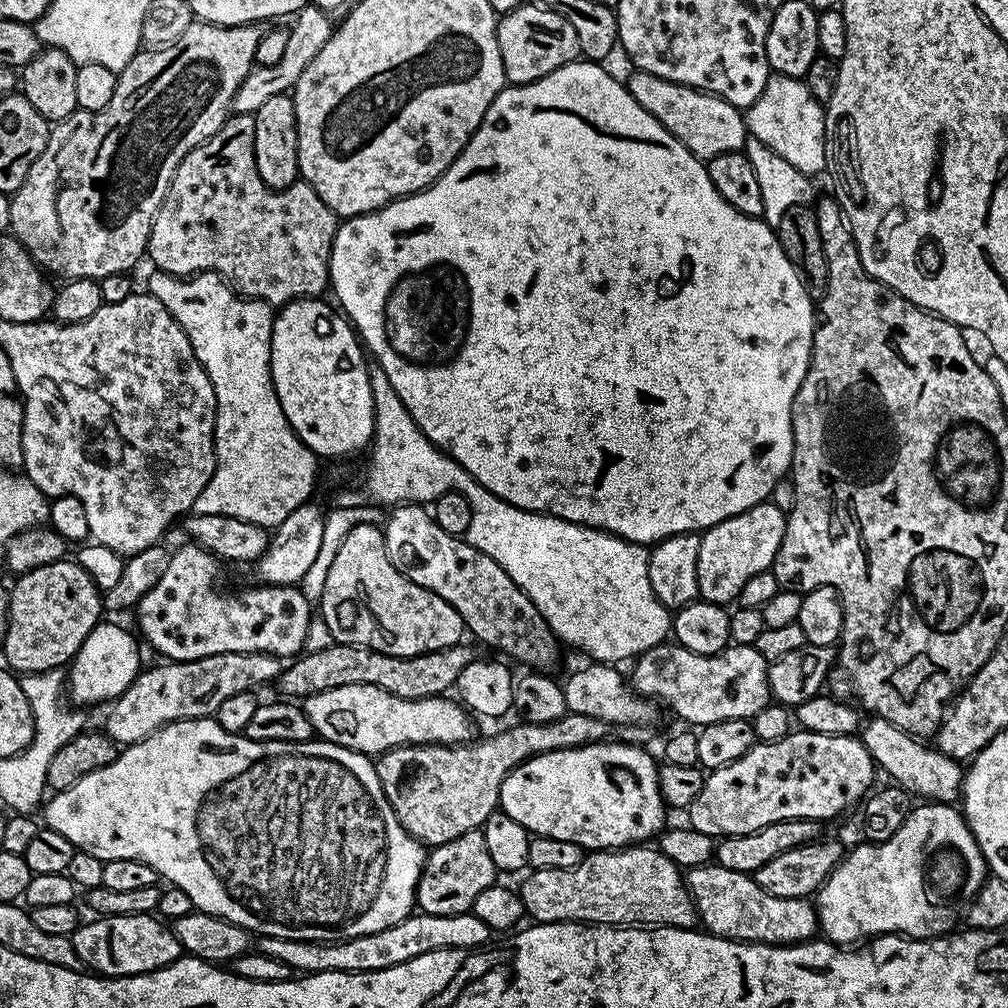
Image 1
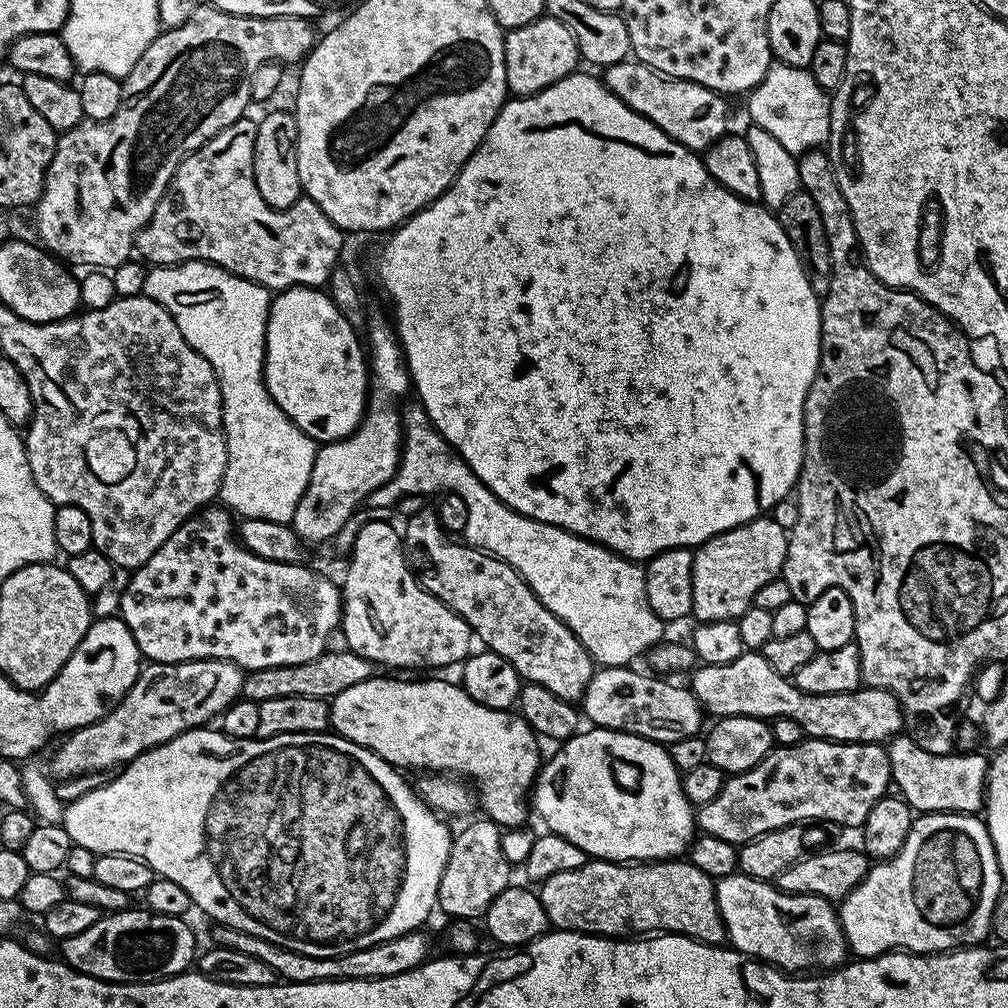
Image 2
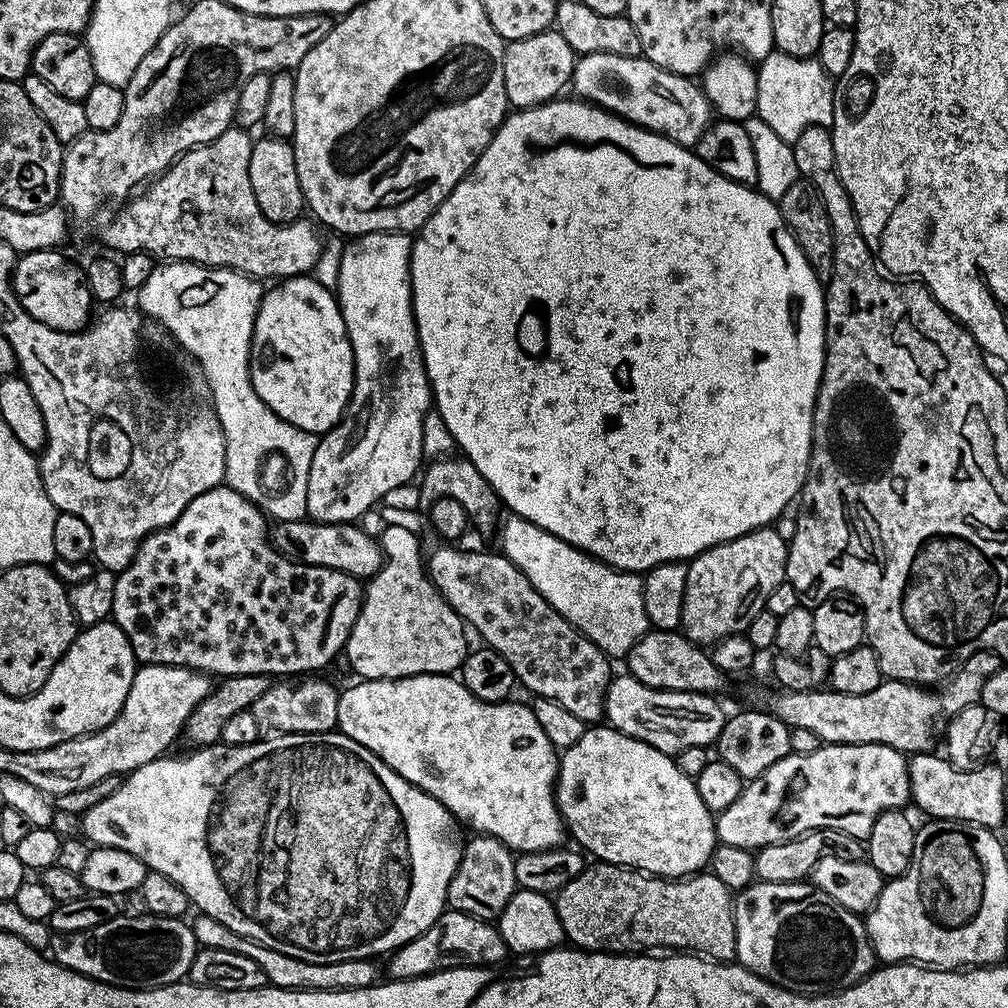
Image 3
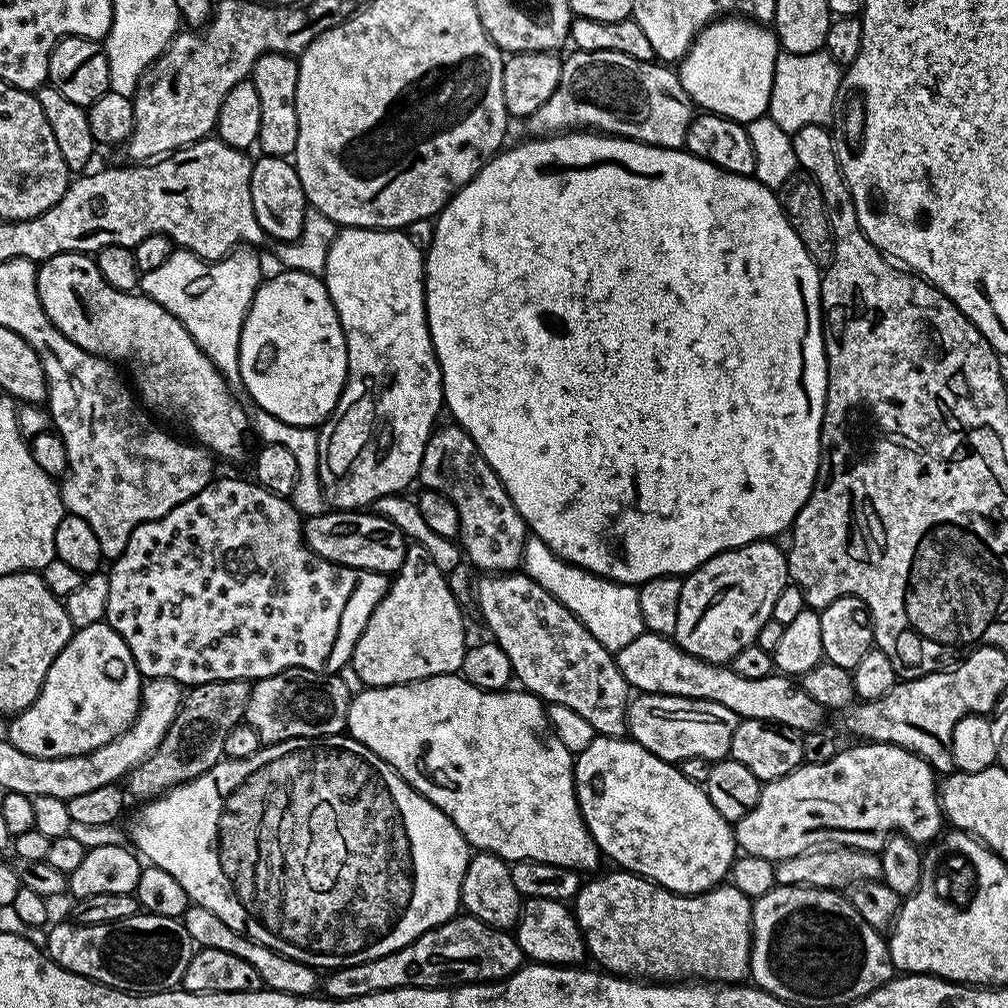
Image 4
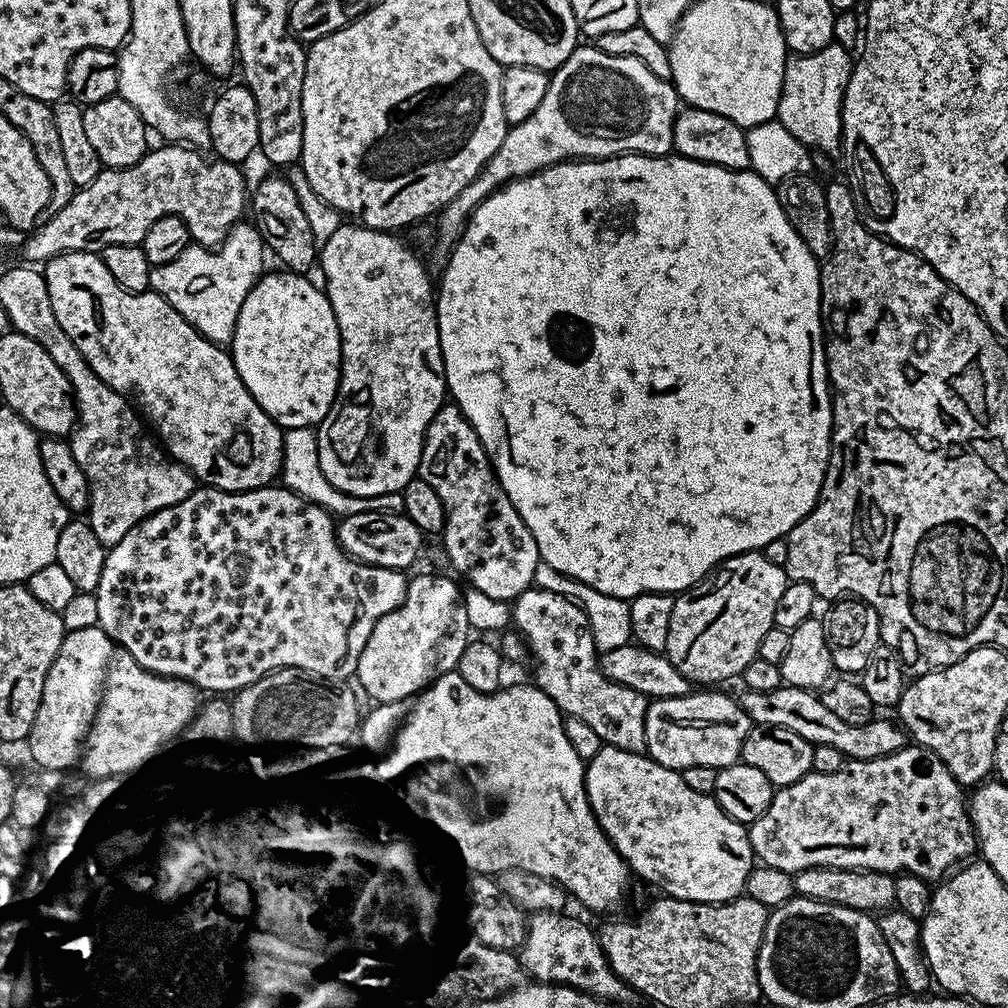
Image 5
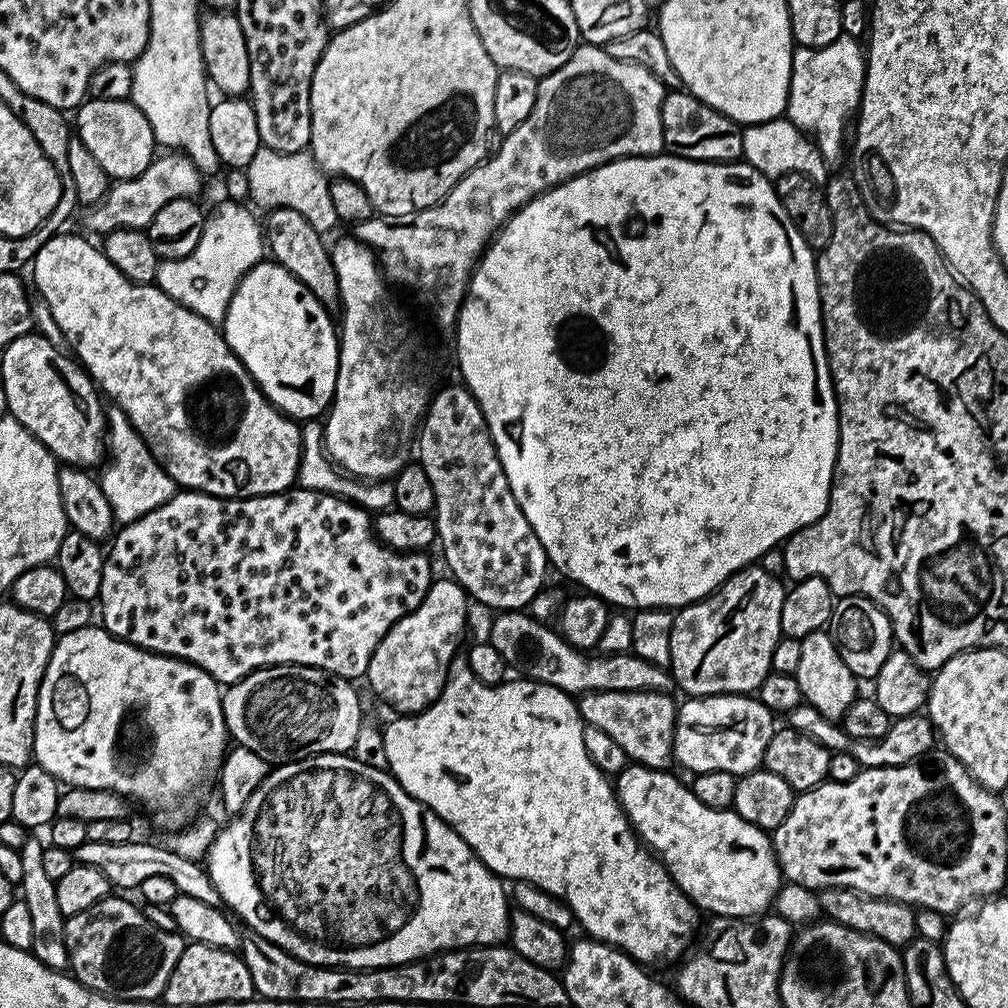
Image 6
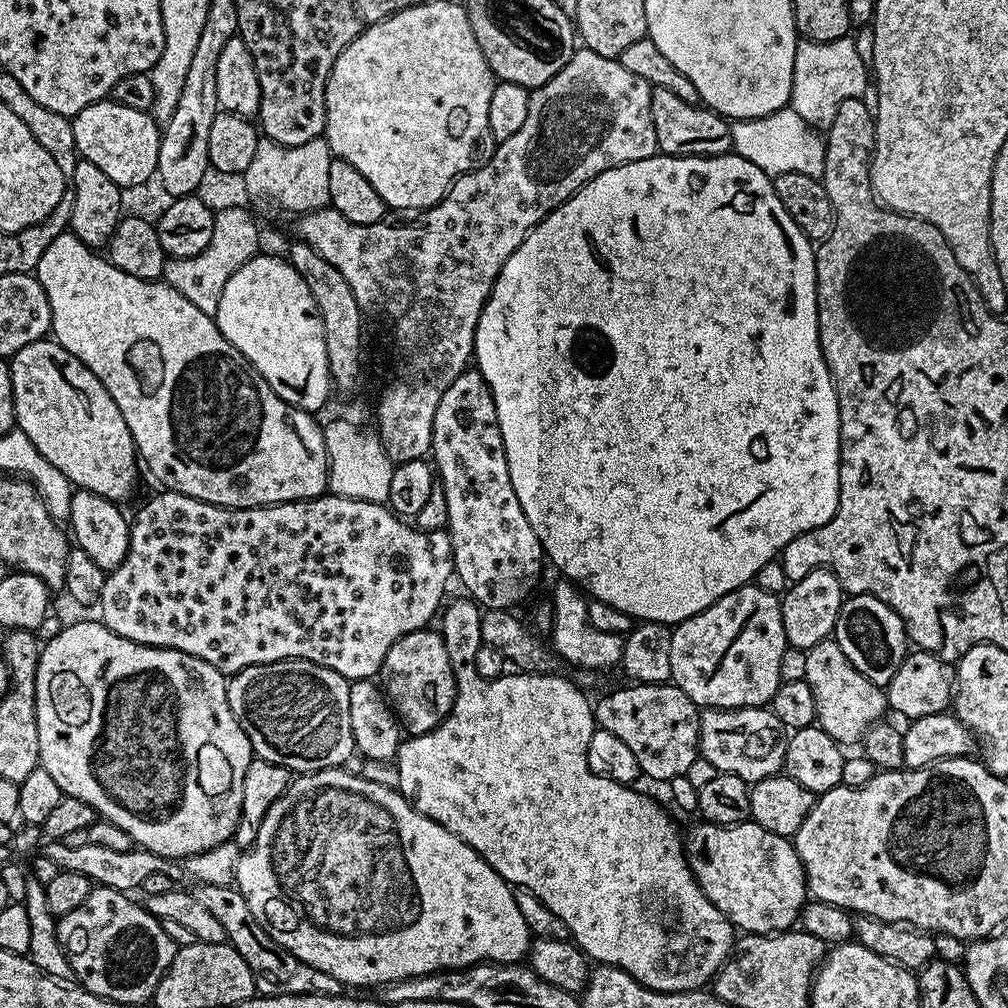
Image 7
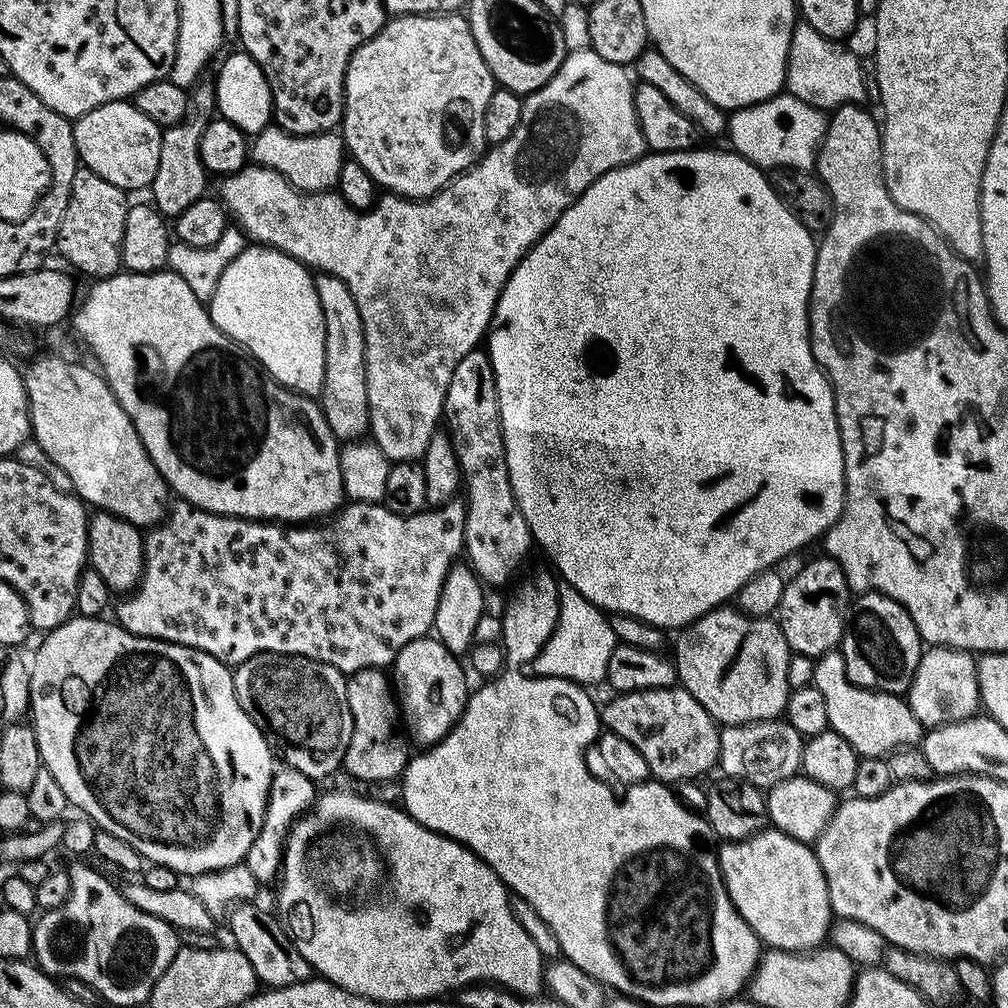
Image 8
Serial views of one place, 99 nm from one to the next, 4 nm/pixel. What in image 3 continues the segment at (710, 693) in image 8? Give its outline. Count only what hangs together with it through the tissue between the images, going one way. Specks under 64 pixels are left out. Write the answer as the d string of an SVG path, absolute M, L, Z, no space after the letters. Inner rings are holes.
M769 526L756 528L738 538L727 540L724 544L716 544L692 557L686 574L686 594L680 619L680 628L684 635L694 644L711 646L722 638L747 633L750 622L754 622L754 618L758 618L758 614L765 611L764 603L766 598L770 598L774 586L785 583L788 545L789 543L778 538L774 528Z

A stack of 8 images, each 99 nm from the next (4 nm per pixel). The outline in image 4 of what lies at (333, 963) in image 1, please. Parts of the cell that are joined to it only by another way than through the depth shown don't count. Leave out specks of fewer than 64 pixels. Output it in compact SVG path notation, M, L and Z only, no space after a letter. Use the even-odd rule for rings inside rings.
M189 903L182 919L186 926L186 934L190 934L193 945L210 950L226 950L226 954L238 954L238 958L246 958L246 962L250 962L250 966L254 966L254 970L258 970L258 974L262 974L265 989L273 992L288 992L291 996L311 996L317 991L317 969L297 960L286 958L282 953L270 950L259 944L258 941L243 936L241 932L230 930L230 926L226 926L226 922L222 922L222 918L218 918L218 914L206 910L206 906Z

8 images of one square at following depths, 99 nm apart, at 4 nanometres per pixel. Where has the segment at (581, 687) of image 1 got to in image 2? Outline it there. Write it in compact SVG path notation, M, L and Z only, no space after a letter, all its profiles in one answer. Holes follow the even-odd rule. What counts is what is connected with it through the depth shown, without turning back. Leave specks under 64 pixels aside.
M632 666L601 667L593 671L584 691L582 712L587 719L588 716L592 719L591 723L595 727L629 732L665 746L701 731L702 709L687 687L679 688L676 682L669 682L647 671L635 672L634 669Z

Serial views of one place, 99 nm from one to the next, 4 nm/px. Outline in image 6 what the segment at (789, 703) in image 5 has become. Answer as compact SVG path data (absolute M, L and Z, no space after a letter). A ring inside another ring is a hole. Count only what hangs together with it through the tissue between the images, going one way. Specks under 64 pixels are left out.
M803 702L793 712L787 713L786 724L787 727L814 738L832 752L848 751L859 762L861 768L902 766L919 761L933 751L933 749L931 750L932 743L935 745L938 740L936 729L932 727L931 720L924 714L895 717L880 740L852 740L844 733L843 727L837 721L828 720L822 714L818 714L818 710L814 710L814 706Z

